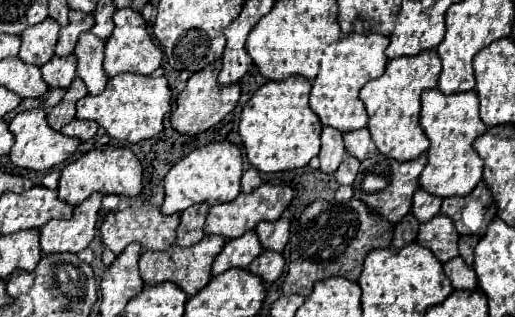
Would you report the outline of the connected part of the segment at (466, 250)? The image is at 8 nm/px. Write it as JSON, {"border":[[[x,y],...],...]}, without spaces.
{"border":[[[476,234],[460,236],[460,242],[458,242],[458,246],[460,246],[460,256],[464,258],[466,264],[472,264],[472,262],[474,262],[474,248],[476,248],[478,240],[480,240],[480,236],[476,236]]]}

